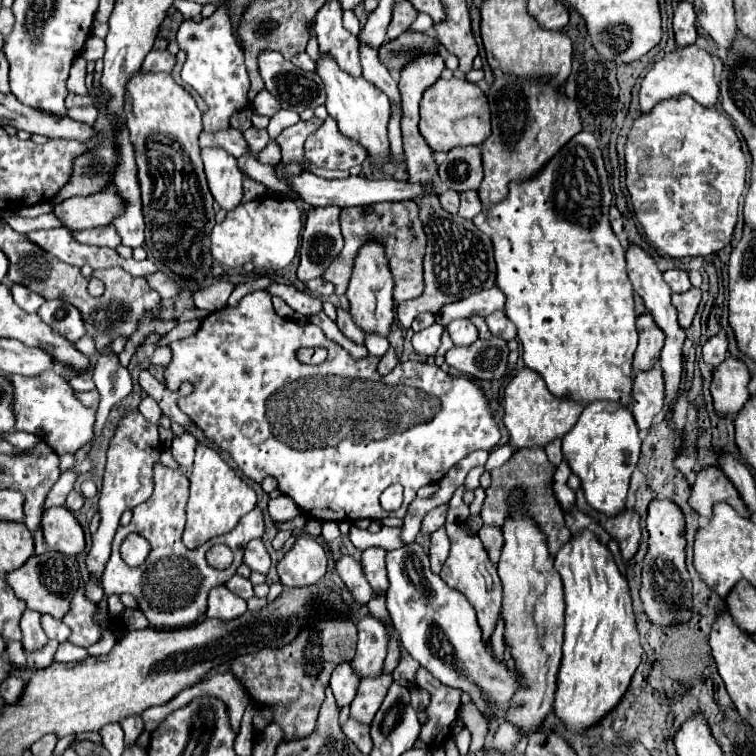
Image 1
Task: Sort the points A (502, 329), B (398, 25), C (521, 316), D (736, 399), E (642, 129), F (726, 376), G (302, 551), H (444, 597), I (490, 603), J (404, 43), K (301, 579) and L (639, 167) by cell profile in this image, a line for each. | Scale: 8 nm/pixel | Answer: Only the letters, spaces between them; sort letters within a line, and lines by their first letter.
A
B
C
D F
E L
G K
H
I
J

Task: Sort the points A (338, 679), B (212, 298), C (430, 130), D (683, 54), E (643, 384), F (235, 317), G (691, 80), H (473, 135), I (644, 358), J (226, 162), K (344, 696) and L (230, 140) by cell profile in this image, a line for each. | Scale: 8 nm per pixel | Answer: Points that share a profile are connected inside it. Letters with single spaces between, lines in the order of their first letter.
A K
B
C H
D G
E
F
I
J
L

